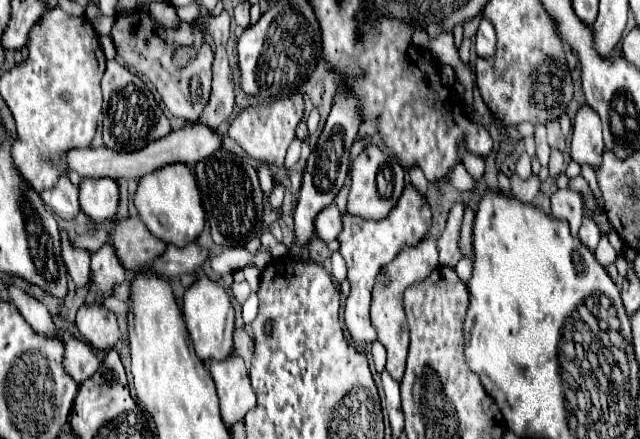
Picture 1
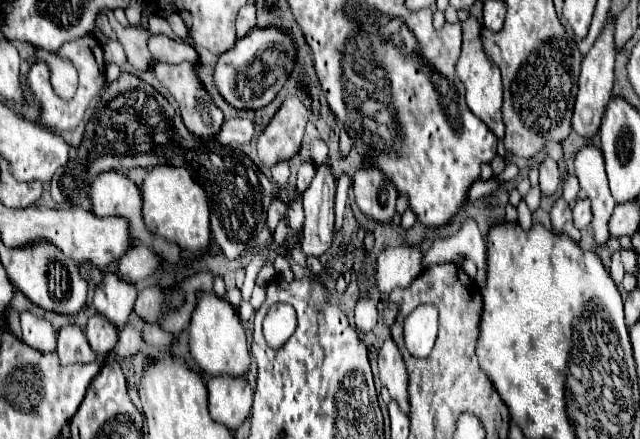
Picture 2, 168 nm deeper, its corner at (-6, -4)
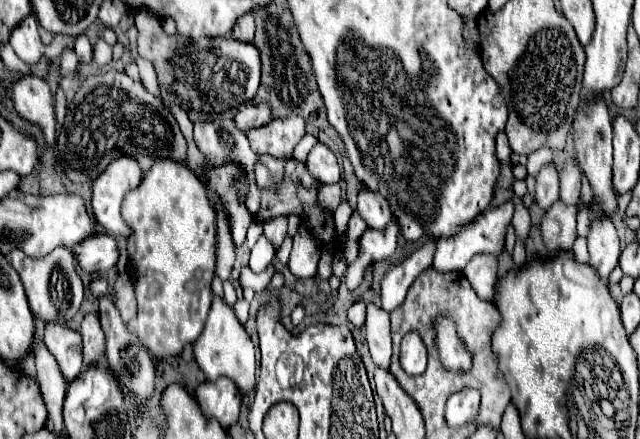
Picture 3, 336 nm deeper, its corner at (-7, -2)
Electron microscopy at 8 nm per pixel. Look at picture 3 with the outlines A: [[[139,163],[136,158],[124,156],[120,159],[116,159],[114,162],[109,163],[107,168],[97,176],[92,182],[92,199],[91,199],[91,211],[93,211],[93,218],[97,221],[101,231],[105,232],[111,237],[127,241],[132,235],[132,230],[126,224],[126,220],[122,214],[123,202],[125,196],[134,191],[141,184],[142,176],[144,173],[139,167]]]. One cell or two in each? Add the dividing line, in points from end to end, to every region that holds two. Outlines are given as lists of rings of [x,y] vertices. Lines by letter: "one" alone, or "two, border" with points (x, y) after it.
A: one

